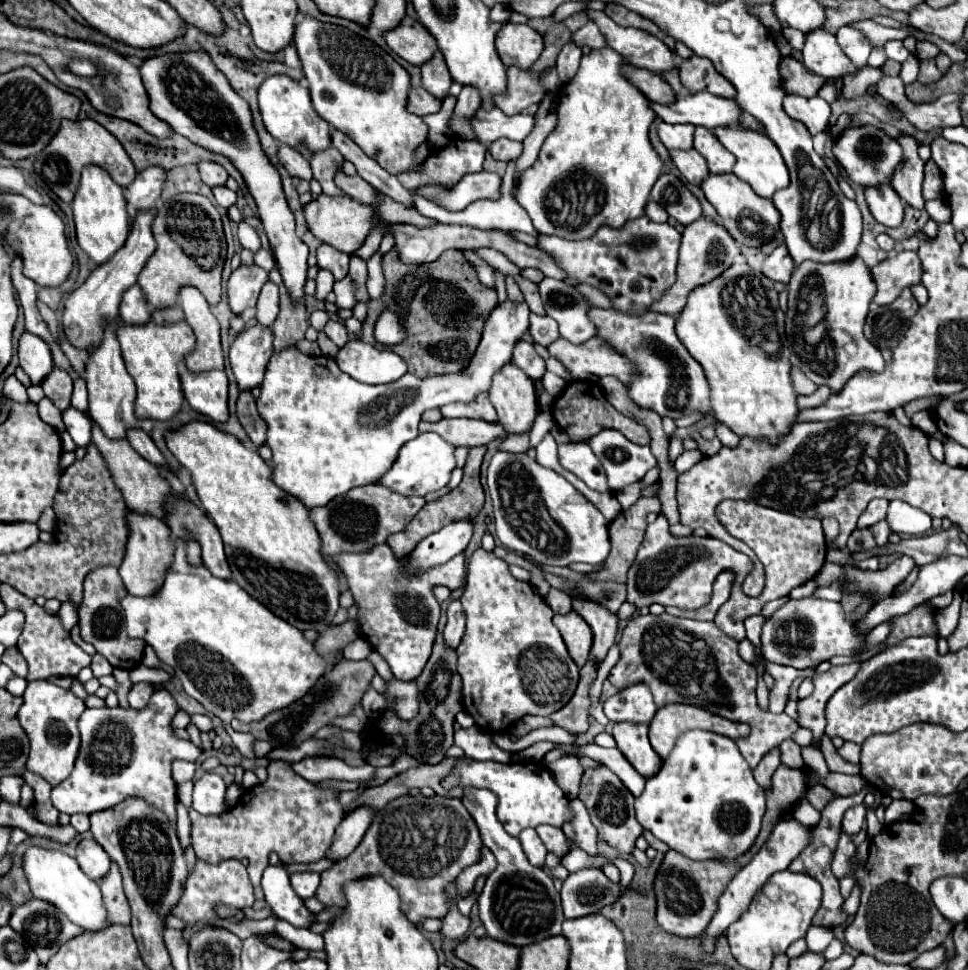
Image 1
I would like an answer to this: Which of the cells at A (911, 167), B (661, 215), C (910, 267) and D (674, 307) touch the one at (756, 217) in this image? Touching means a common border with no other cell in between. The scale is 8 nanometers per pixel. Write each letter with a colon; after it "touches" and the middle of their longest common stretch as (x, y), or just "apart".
A: apart
B: apart
C: apart
D: touches (731, 236)

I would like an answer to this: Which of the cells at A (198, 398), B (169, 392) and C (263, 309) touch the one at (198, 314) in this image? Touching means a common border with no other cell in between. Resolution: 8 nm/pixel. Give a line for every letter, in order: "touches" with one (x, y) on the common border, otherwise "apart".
A: touches (201, 371)
B: touches (194, 343)
C: apart

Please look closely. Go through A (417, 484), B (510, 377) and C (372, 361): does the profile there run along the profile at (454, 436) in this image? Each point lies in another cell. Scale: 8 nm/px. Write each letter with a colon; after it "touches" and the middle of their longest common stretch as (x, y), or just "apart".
A: touches (440, 436)
B: touches (502, 427)
C: apart

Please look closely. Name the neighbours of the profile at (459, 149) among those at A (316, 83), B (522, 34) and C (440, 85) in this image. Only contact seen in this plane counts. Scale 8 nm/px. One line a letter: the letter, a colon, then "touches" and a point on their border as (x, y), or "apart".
A: touches (413, 169)
B: apart
C: apart

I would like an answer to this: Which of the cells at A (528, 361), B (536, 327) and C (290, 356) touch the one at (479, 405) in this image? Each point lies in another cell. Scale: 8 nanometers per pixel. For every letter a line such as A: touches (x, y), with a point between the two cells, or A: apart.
A: apart
B: apart
C: touches (463, 402)

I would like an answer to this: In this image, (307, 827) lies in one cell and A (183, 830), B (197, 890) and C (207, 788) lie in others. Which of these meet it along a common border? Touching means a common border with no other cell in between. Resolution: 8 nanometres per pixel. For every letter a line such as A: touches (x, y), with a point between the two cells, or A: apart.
A: touches (191, 830)
B: touches (218, 861)
C: touches (208, 814)

